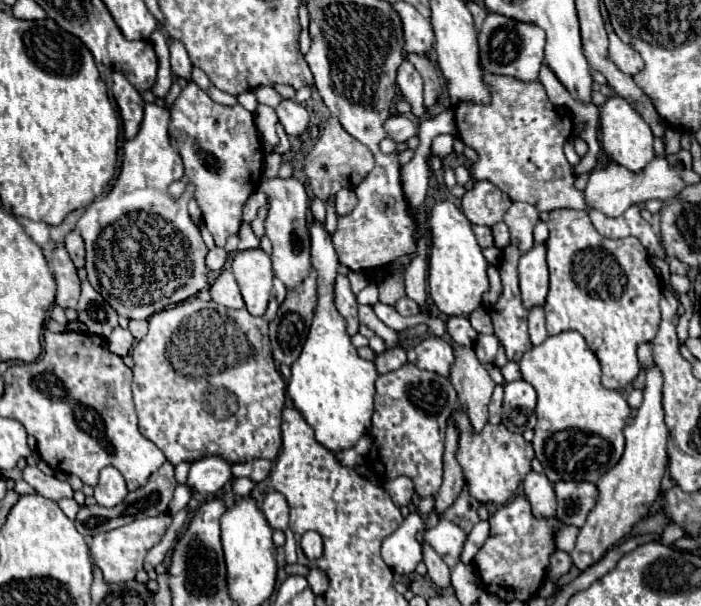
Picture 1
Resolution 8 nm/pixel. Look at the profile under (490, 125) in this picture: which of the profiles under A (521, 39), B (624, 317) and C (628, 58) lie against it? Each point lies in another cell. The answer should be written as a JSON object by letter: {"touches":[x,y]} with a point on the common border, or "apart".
{"A":{"touches":[512,76]},"B":{"touches":[567,207]},"C":"apart"}

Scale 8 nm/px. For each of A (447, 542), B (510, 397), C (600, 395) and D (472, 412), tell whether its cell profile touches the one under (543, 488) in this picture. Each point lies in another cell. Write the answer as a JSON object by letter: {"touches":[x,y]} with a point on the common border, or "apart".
{"A":"apart","B":"apart","C":{"touches":[547,478]},"D":"apart"}

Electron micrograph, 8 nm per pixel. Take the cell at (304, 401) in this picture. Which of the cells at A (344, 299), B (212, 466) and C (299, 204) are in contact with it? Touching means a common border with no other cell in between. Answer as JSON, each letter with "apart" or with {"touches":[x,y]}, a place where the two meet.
{"A":{"touches":[337,308]},"B":"apart","C":{"touches":[309,242]}}

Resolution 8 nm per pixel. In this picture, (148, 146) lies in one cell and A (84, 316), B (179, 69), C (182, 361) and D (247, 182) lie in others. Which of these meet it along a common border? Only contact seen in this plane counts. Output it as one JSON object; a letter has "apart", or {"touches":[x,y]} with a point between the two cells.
{"A":{"touches":[102,297]},"B":"apart","C":{"touches":[170,306]},"D":{"touches":[172,145]}}

